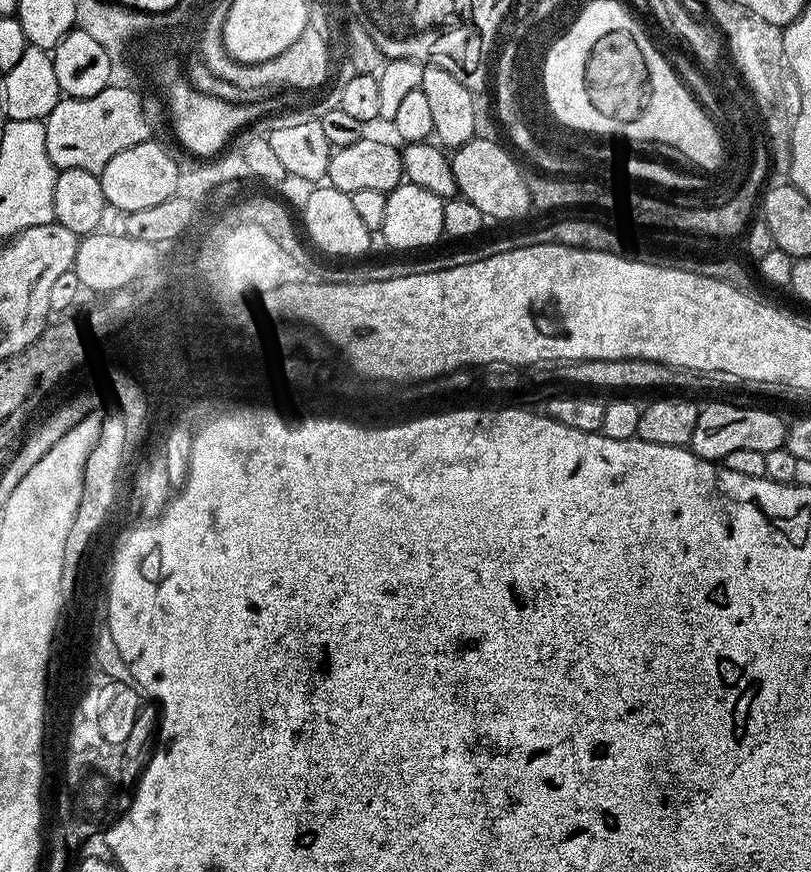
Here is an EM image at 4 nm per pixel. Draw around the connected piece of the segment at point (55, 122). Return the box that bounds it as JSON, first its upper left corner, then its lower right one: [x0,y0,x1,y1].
[44,88,153,173]

